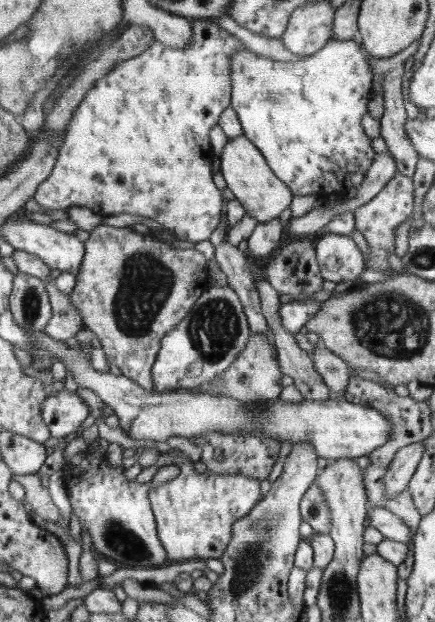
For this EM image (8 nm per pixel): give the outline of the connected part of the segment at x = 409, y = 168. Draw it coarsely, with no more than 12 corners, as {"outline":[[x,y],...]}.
{"outline":[[419,42],[392,58],[368,57],[381,78],[380,136],[397,171],[410,177],[417,163],[407,139],[402,101],[404,62]]}

